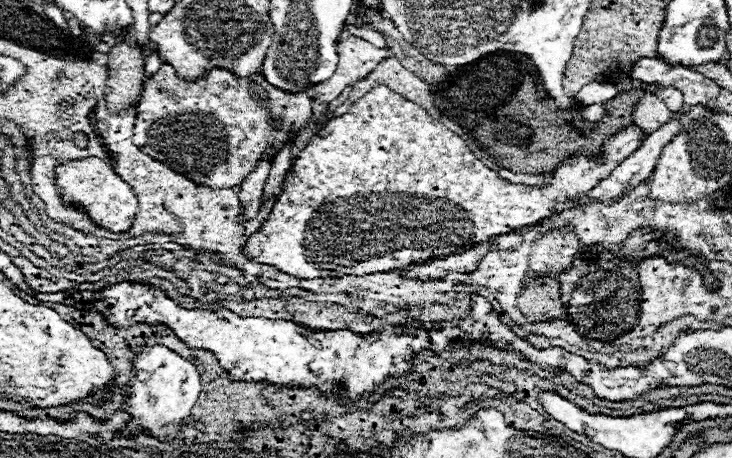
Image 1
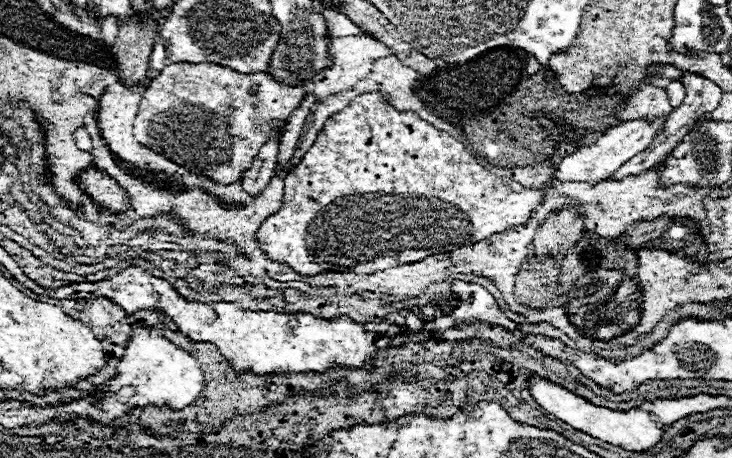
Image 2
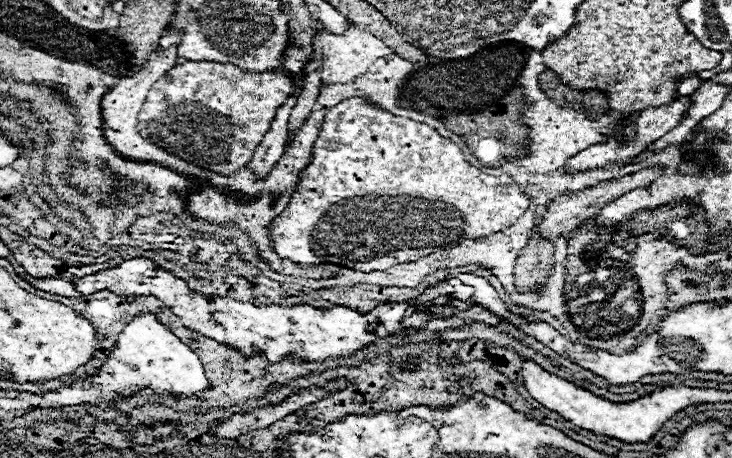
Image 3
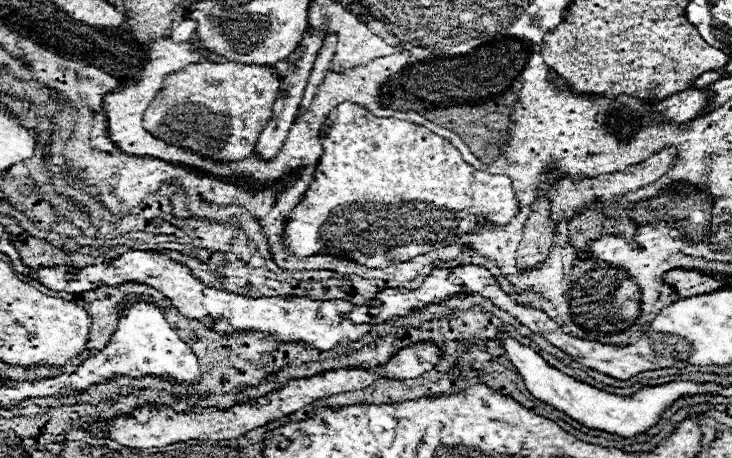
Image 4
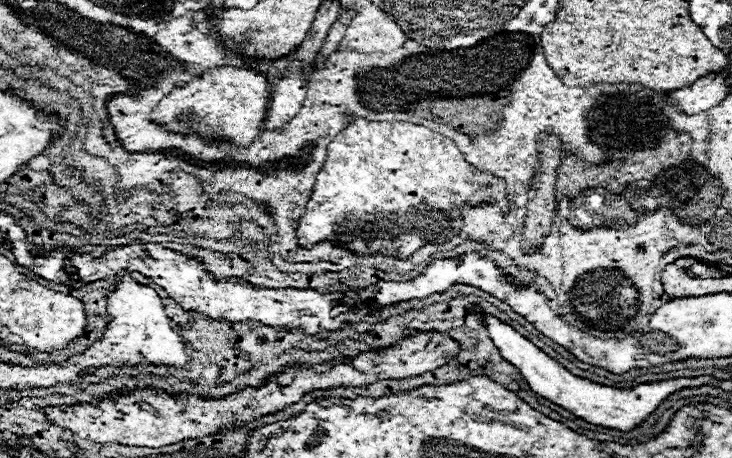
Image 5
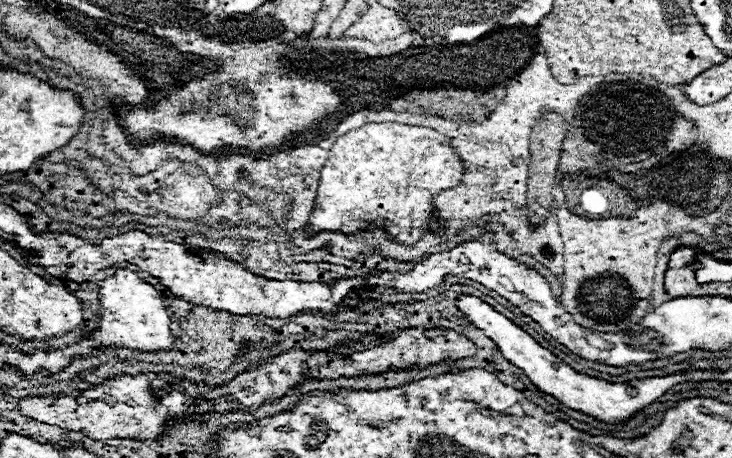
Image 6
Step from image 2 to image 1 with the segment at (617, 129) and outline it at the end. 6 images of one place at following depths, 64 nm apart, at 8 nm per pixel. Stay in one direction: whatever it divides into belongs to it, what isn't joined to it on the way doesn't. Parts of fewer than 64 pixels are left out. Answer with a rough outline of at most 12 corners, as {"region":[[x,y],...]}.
{"region":[[386,86],[318,130],[244,246],[296,278],[460,254],[646,140],[512,184]]}

